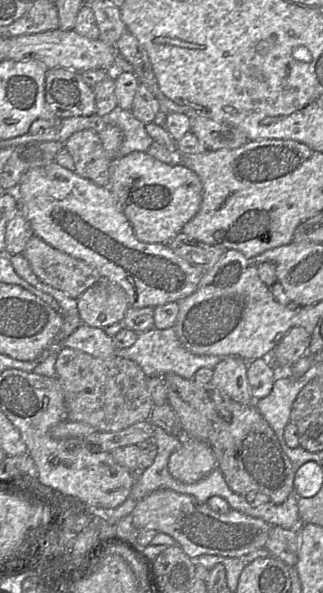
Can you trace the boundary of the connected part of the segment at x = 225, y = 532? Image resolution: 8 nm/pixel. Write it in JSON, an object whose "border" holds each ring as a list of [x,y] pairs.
{"border":[[[168,489],[145,496],[130,515],[137,530],[154,529],[168,534],[192,559],[205,554],[238,558],[265,548],[272,527],[262,519],[233,509],[218,514],[195,497]]]}

